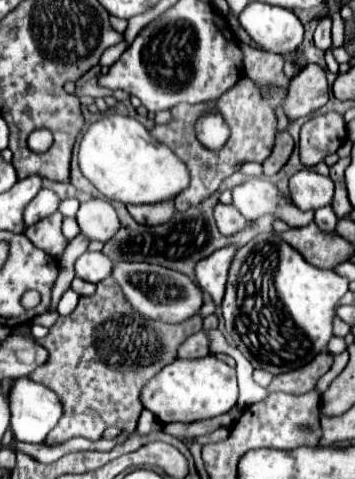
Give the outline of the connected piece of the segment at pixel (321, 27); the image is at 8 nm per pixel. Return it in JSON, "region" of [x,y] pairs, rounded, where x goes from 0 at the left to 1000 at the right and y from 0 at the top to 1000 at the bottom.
{"region":[[[935,33],[907,38],[907,46],[890,54],[885,92],[890,92],[901,104],[924,104],[924,100],[935,96]]]}

